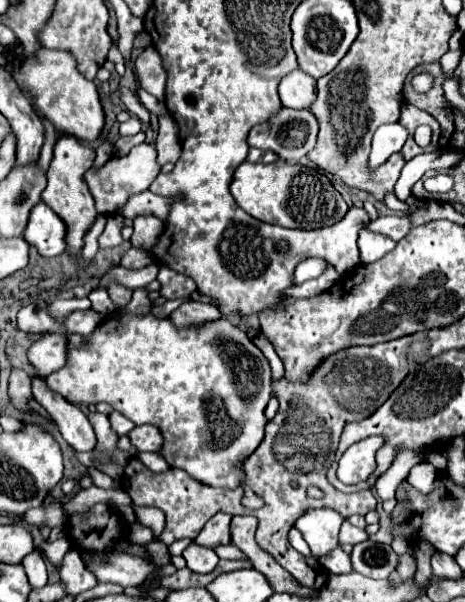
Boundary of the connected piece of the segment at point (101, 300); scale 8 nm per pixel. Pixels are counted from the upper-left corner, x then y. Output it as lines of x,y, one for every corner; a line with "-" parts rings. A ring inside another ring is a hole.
101,287
93,289
93,291
89,293
89,299
91,299
91,303
93,303
93,309
95,309
95,311
101,311
103,315
111,315
111,313
115,313
115,309
117,309
115,303
109,299
107,291
101,289

